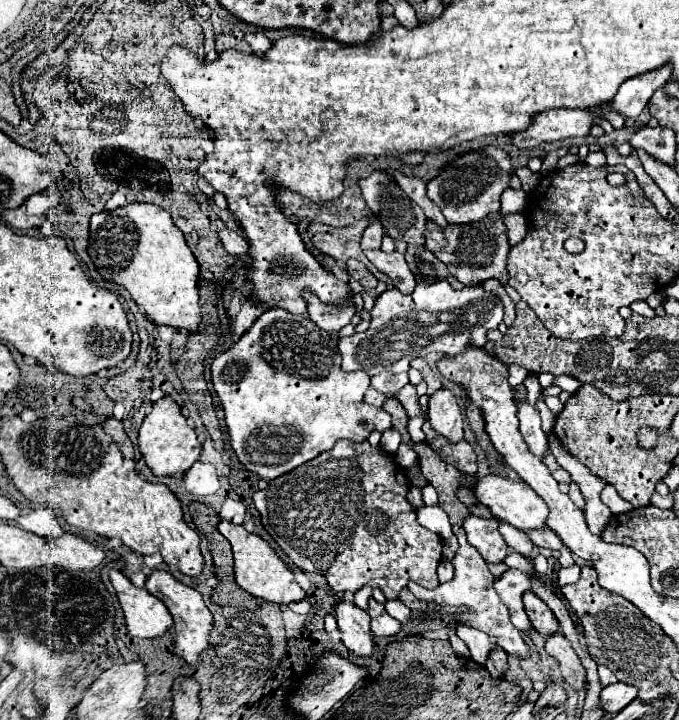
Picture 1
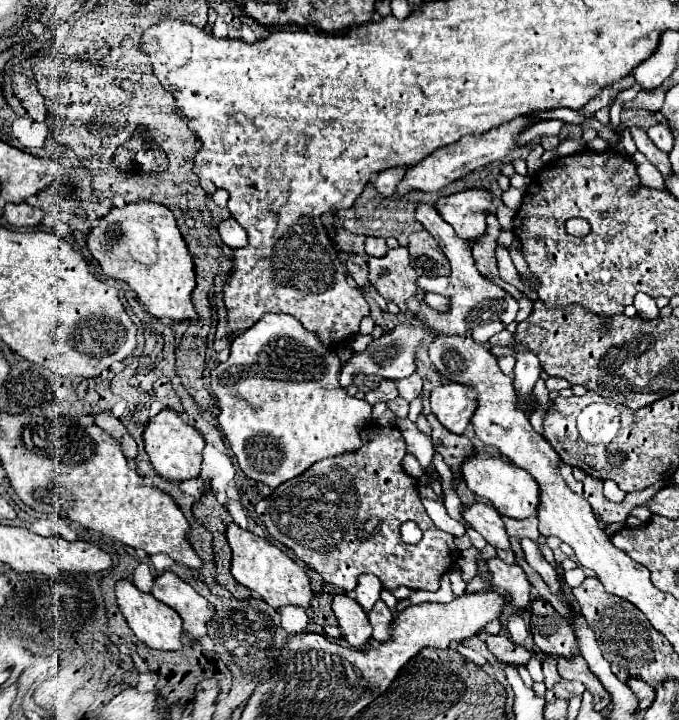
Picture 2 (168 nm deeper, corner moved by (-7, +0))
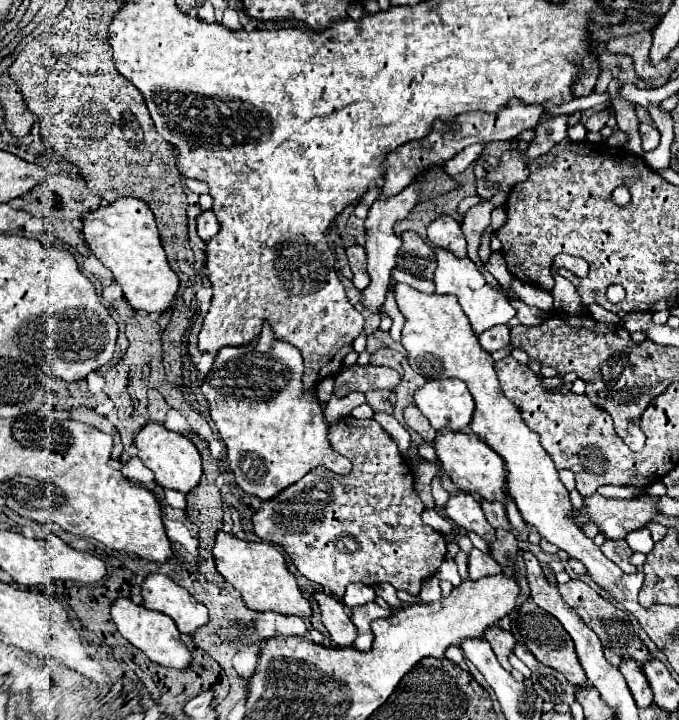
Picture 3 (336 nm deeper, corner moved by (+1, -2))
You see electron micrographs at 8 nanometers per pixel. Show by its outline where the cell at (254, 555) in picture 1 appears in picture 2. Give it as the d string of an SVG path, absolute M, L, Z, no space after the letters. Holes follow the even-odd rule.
M236 524L228 526L226 536L228 536L228 544L232 548L230 572L236 578L236 582L240 582L242 586L256 592L268 606L274 606L274 608L280 608L280 606L286 606L286 604L302 606L302 608L310 606L314 594L312 594L312 588L310 588L308 574L284 550L280 550L278 546L274 546L266 538L252 534L250 530L242 530Z

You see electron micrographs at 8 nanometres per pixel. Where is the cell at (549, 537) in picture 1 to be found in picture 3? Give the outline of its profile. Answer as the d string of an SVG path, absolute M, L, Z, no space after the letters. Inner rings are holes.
M482 502L482 508L484 508L484 514L486 514L486 520L494 526L494 528L506 528L506 530L512 530L510 528L510 522L506 518L506 508L498 502Z

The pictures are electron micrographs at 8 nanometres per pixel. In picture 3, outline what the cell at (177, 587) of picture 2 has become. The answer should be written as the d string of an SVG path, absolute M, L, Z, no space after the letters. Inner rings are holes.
M150 574L144 580L142 598L146 608L168 614L184 634L194 634L208 622L208 608L164 574Z

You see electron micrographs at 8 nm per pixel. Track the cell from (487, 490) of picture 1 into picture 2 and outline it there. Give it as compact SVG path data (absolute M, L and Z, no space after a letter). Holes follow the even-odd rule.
M474 452L466 458L460 468L466 486L486 502L490 502L500 514L510 518L528 518L538 510L538 484L532 476L518 468L514 462L506 460L506 456L492 456L486 452Z

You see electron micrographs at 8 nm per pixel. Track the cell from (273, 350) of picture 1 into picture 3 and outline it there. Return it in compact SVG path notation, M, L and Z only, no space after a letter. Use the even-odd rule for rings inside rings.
M270 322L262 324L254 346L224 346L204 378L202 394L228 448L236 484L260 500L270 500L316 466L326 466L336 474L348 474L352 468L350 460L330 446L324 404L318 400L316 386L306 390L302 378L304 358L300 350L274 338Z

